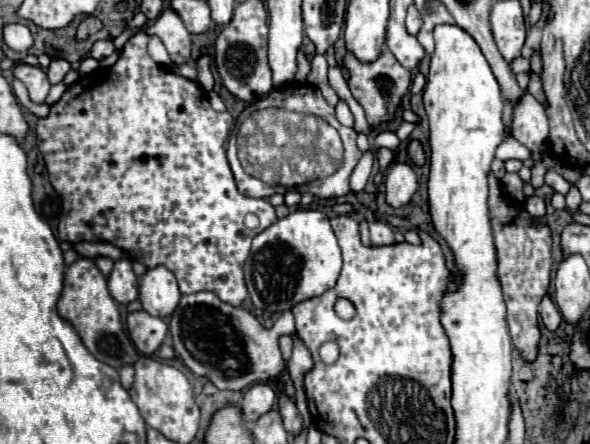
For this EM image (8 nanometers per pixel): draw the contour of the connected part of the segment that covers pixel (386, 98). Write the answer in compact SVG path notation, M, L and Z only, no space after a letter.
M383 49L383 53L373 61L373 63L363 63L359 61L351 51L347 51L343 63L349 67L351 71L351 79L349 79L349 89L353 93L353 97L361 103L361 107L365 109L367 113L367 121L369 125L377 127L381 121L387 121L395 115L395 109L399 107L405 91L409 89L411 85L411 73L401 67L397 63L397 59L387 51Z

